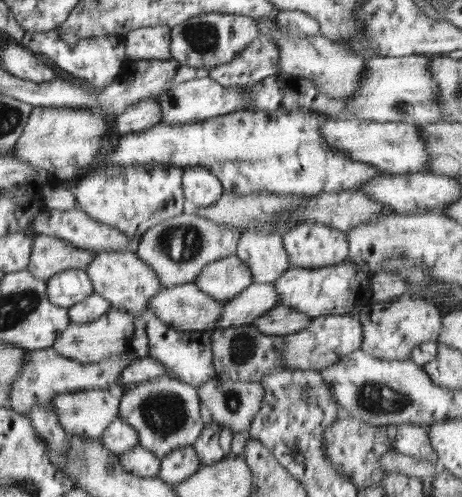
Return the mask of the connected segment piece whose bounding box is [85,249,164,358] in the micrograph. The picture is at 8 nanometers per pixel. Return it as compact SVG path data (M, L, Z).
M127 250L101 251L94 254L92 263L88 264L85 271L92 281L93 293L100 294L102 298L119 310L124 310L132 315L134 319L134 334L132 339L133 349L138 357L149 356L149 340L146 332L146 314L148 314L148 303L154 295L160 293L162 286L154 270L146 265L134 252Z

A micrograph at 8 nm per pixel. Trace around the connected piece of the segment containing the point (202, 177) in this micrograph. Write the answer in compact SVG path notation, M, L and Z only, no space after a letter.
M204 167L184 168L182 188L185 198L197 207L213 205L225 191L218 178Z

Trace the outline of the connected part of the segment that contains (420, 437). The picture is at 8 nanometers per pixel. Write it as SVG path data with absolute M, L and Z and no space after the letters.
M400 424L395 428L394 449L419 460L437 462L439 456L432 448L428 428L416 424Z

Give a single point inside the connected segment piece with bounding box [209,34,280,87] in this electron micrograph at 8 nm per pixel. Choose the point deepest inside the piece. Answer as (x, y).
(260, 60)

